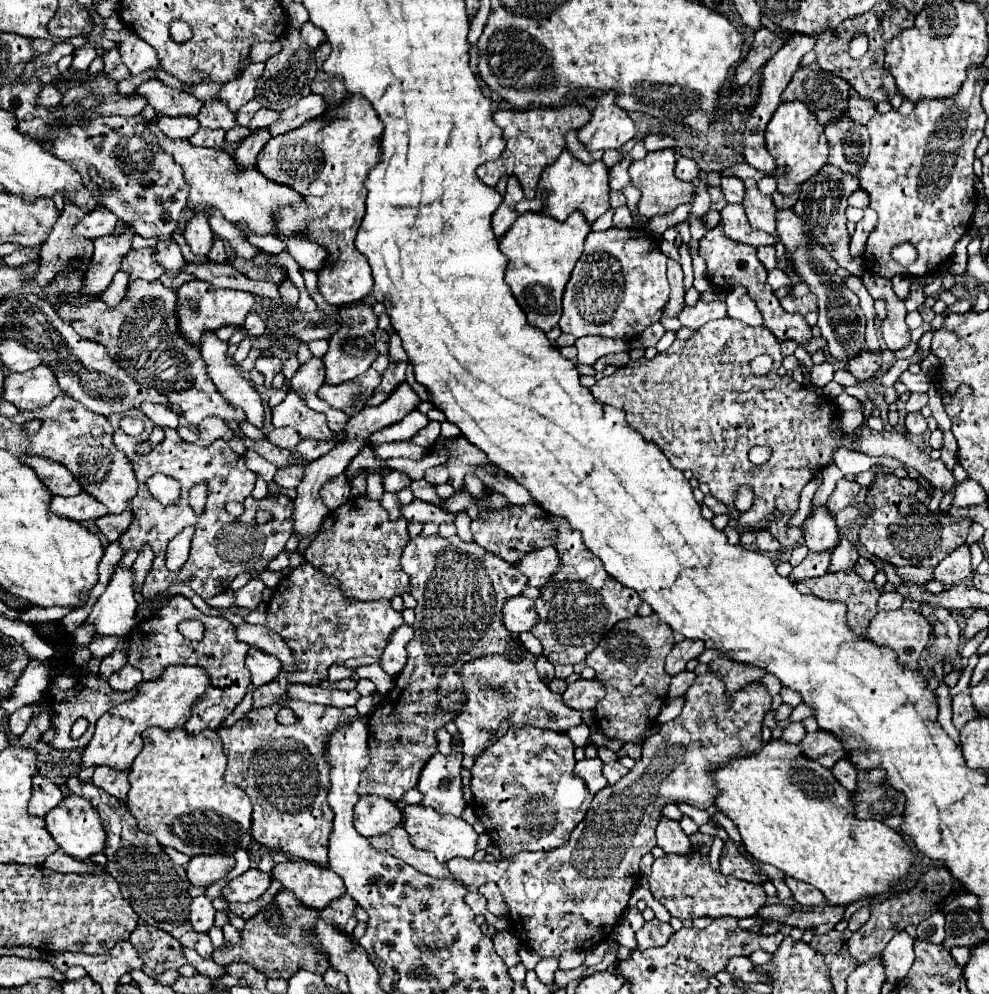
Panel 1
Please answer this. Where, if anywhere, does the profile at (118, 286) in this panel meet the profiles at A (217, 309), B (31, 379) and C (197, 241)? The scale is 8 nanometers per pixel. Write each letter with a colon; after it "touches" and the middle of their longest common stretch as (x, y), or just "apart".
A: apart
B: apart
C: apart

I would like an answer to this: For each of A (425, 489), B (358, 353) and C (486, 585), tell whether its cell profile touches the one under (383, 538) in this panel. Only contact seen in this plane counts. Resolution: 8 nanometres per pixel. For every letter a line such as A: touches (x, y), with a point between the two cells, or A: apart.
A: apart
B: apart
C: touches (401, 567)

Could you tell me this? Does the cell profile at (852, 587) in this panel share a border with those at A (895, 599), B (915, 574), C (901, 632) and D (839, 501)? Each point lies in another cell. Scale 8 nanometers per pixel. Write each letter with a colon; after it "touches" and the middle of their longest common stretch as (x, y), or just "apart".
A: touches (878, 600)
B: apart
C: touches (869, 623)
D: apart

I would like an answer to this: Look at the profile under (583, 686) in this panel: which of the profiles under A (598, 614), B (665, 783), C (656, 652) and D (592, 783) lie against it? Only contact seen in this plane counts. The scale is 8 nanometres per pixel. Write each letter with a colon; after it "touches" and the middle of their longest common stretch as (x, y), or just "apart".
A: apart
B: apart
C: touches (604, 689)
D: apart

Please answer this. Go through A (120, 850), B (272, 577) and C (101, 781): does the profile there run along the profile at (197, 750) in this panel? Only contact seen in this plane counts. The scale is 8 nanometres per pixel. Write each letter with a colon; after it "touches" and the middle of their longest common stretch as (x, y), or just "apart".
A: touches (140, 828)
B: apart
C: touches (129, 787)

